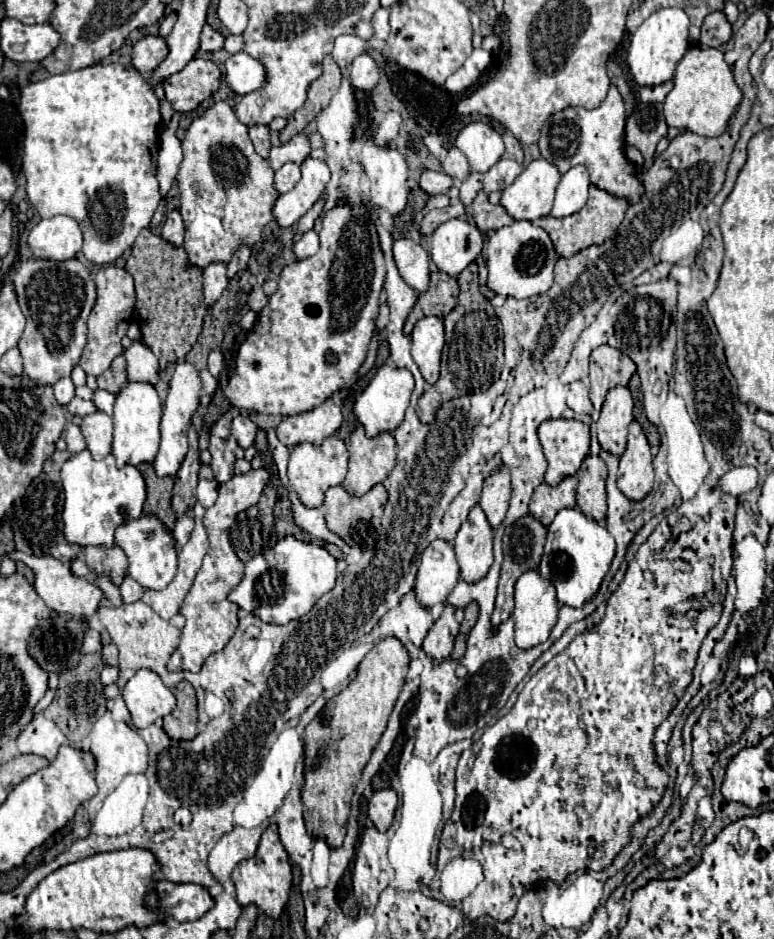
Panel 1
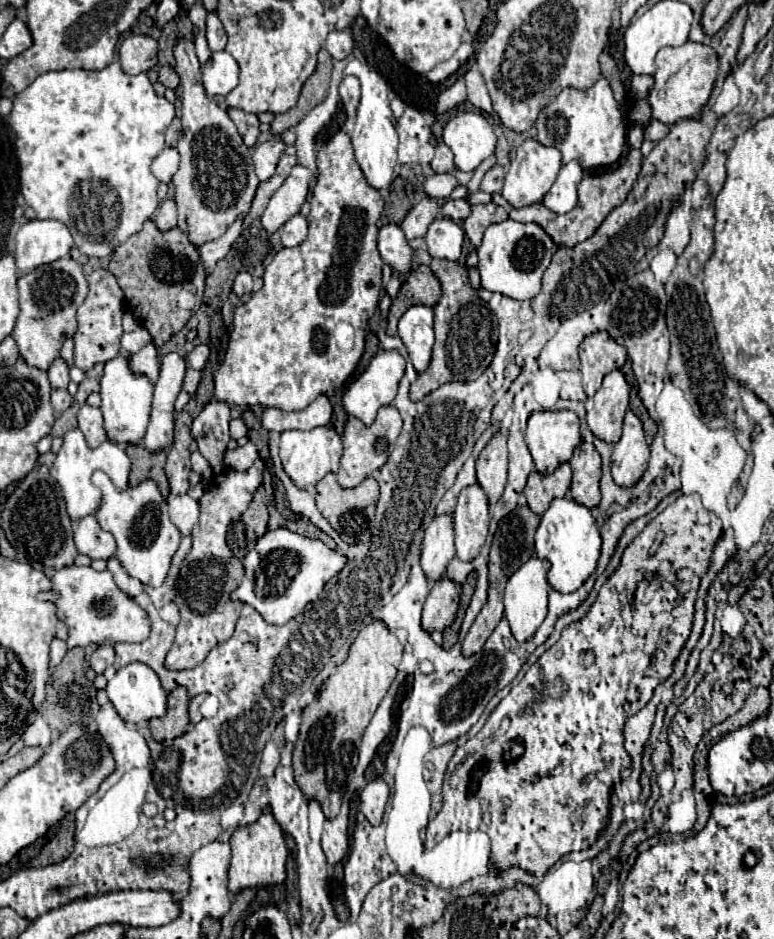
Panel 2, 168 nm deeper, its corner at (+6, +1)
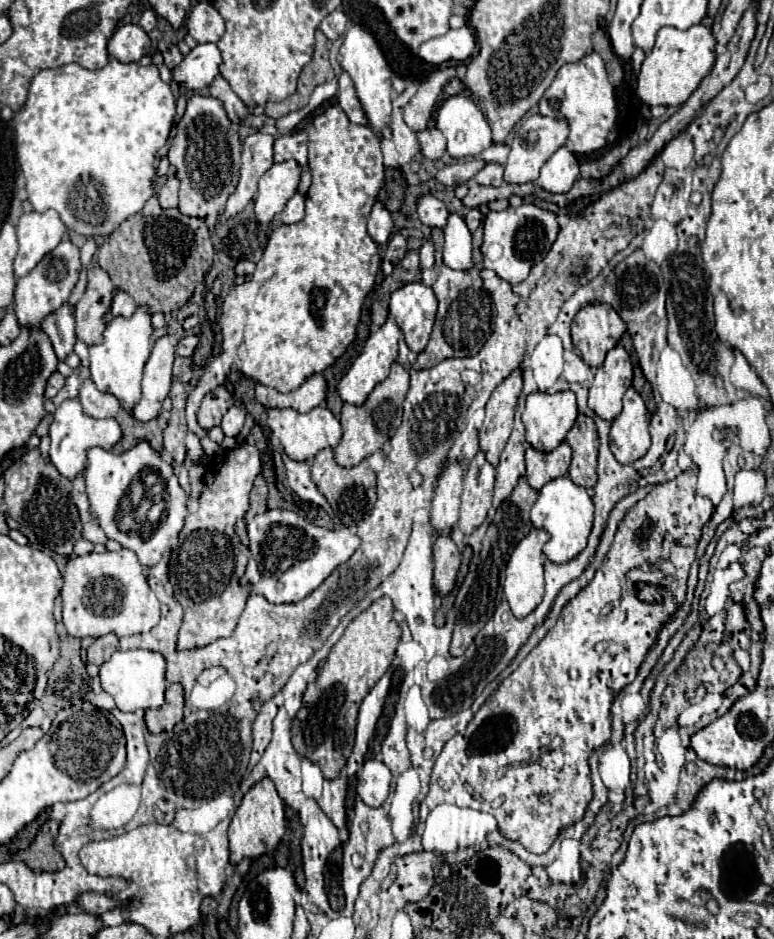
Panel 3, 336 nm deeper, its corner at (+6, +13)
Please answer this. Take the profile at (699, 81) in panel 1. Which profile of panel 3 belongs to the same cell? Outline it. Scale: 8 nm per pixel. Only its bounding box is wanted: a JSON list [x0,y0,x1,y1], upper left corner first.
[636,24,716,106]

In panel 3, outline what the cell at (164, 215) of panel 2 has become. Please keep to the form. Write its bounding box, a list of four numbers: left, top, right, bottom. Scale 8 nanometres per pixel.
[156,176,180,208]

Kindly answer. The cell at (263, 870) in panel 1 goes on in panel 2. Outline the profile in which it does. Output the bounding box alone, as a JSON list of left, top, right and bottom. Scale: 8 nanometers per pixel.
[228,808,288,894]

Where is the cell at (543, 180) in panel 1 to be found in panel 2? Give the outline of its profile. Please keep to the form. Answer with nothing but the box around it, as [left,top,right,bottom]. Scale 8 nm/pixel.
[502,138,562,208]

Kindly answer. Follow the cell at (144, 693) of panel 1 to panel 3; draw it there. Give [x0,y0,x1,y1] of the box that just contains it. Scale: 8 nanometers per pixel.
[100,650,166,712]

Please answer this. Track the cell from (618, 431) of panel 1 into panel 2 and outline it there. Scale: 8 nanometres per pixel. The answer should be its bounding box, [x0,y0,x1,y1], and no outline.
[588,370,630,444]

